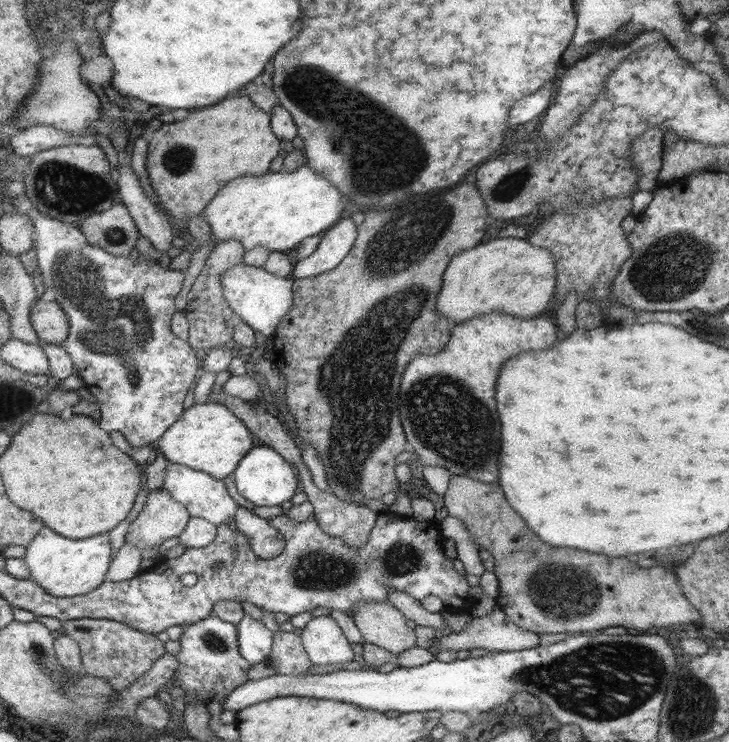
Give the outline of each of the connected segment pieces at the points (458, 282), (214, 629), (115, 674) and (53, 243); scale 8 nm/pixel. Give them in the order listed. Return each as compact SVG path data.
M498 237L498 240L456 254L452 268L448 268L448 280L443 278L443 288L440 288L436 298L436 311L448 319L454 319L456 325L492 312L530 319L537 317L552 300L554 282L556 266L552 252L536 248L526 240Z
M211 615L184 626L179 641L180 652L176 654L178 671L169 687L183 687L186 692L185 702L204 702L208 708L210 700L218 698L222 705L228 694L232 694L235 688L248 681L248 670L252 664L239 652L239 624Z
M76 618L65 622L64 628L80 648L84 673L110 682L110 686L116 691L124 690L132 683L136 683L152 665L167 654L165 644L156 637L156 634L140 632L114 620Z
M12 201L9 205L6 205L6 213L16 212L16 210L25 211L36 220L36 228L38 230L36 234L37 256L39 266L42 270L42 276L44 276L44 286L46 288L56 289L56 301L67 310L67 314L70 316L72 330L70 330L70 336L68 336L68 340L66 340L63 345L72 355L74 372L82 376L85 386L90 390L91 394L97 398L96 402L101 410L99 427L103 428L106 432L121 432L132 447L146 446L149 443L154 442L154 440L162 438L164 432L167 432L167 429L172 427L172 424L175 424L178 421L178 418L181 417L180 414L184 412L184 400L186 400L186 394L188 394L188 390L192 388L194 378L196 378L196 374L198 374L198 356L196 356L196 352L194 352L182 338L176 336L171 328L172 316L175 316L176 314L174 298L176 298L176 294L180 292L182 282L186 281L184 280L184 276L188 273L184 272L184 274L182 274L183 270L174 271L174 269L166 270L166 272L164 272L164 267L166 266L158 266L158 263L160 263L159 260L146 258L146 256L143 256L142 254L140 254L136 260L129 256L114 256L114 254L108 252L106 249L90 244L88 238L84 236L80 225L74 225L44 215L35 206L29 206L28 204L25 205L20 202L17 203Z

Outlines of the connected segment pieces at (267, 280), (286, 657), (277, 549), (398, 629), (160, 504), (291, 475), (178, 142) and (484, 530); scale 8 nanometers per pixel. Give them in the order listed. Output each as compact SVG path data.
M242 262L224 271L223 291L228 304L242 321L251 325L255 331L261 332L267 338L274 338L278 323L292 307L293 281L293 277L278 277L274 273L266 271L263 267L254 267L254 265L247 265Z
M276 631L274 637L268 662L276 673L296 677L310 673L308 669L314 664L303 648L303 638L292 631Z
M240 507L232 526L249 538L259 557L273 559L284 553L285 537L276 528L270 527L267 520L256 516L251 510Z
M358 602L352 616L365 643L388 650L398 656L417 645L415 629L406 624L407 617L387 602Z
M168 490L150 491L144 509L128 528L125 543L141 552L160 547L163 541L183 535L191 518L184 504L176 502Z
M264 444L252 448L252 451L244 456L234 471L234 480L238 492L256 507L281 506L282 502L290 500L298 490L298 478L292 464L284 460L284 456L280 456L275 449Z
M246 96L229 97L212 108L202 108L192 112L182 122L166 122L154 132L149 142L146 171L150 185L154 187L160 204L165 208L168 216L174 217L175 227L178 230L177 238L186 235L185 228L195 216L202 215L204 208L215 198L216 192L226 186L231 180L243 176L261 177L270 172L270 164L280 152L280 138L271 128L271 113L264 112L259 106Z
M453 475L442 496L449 516L464 524L473 544L495 556L496 565L493 572L500 581L497 606L502 612L506 612L506 616L514 624L524 630L540 635L558 632L584 633L604 630L610 626L623 626L630 632L638 632L672 624L696 625L700 621L700 612L684 596L677 576L671 570L666 570L662 566L640 568L636 562L628 562L628 557L590 554L570 548L554 548L544 543L527 527L527 522L511 509L499 483L483 483L472 477Z

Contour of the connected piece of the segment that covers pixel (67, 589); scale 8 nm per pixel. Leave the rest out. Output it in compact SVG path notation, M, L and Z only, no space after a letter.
M46 528L38 538L36 542L32 542L32 545L27 550L27 554L24 560L28 562L28 566L31 568L32 579L48 593L54 596L62 596L62 598L89 594L96 591L96 588L102 586L104 582L104 574L110 571L110 540L106 534L89 537L83 540L71 540Z

